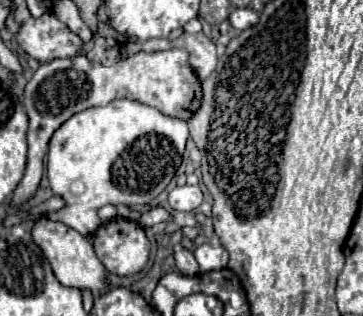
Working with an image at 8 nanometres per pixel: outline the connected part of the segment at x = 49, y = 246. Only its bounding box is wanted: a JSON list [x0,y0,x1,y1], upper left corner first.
[32,218,106,298]

